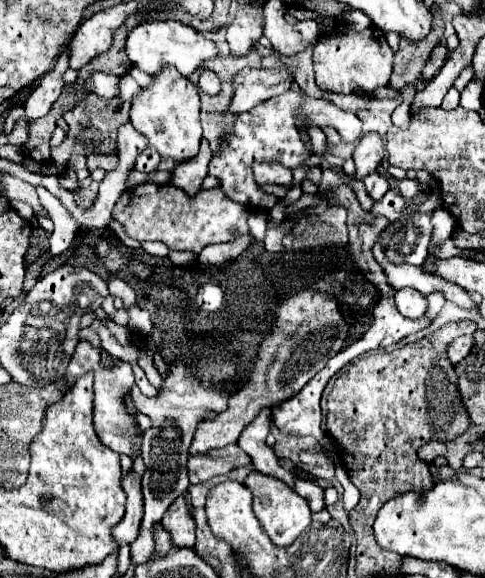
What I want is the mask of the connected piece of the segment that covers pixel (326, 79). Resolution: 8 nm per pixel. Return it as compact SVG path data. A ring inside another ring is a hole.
M368 27L366 31L338 31L320 39L314 47L314 71L316 83L324 89L336 93L370 93L378 87L390 85L394 65L394 51L386 43L386 37L378 27Z

